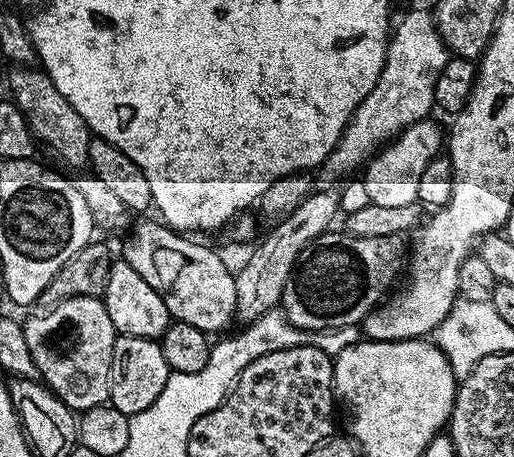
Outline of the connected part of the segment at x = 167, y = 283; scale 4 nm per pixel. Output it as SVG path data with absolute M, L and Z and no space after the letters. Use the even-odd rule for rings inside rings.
M159 221L136 222L127 237L122 258L145 277L148 285L153 285L161 301L165 301L172 320L188 323L208 333L223 331L233 323L237 305L235 276L232 268L227 268L226 261L213 248L194 243L191 240L194 238L172 231Z

